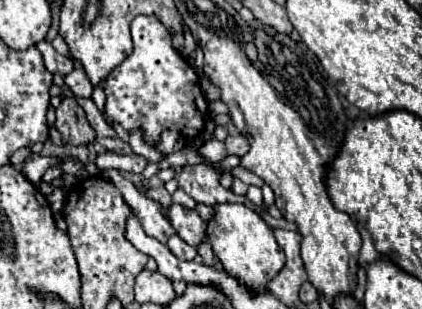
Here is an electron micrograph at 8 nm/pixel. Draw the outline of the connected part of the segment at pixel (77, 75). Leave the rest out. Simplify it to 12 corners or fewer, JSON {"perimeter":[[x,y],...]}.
{"perimeter":[[81,66],[65,76],[75,96],[89,98],[93,84]]}

